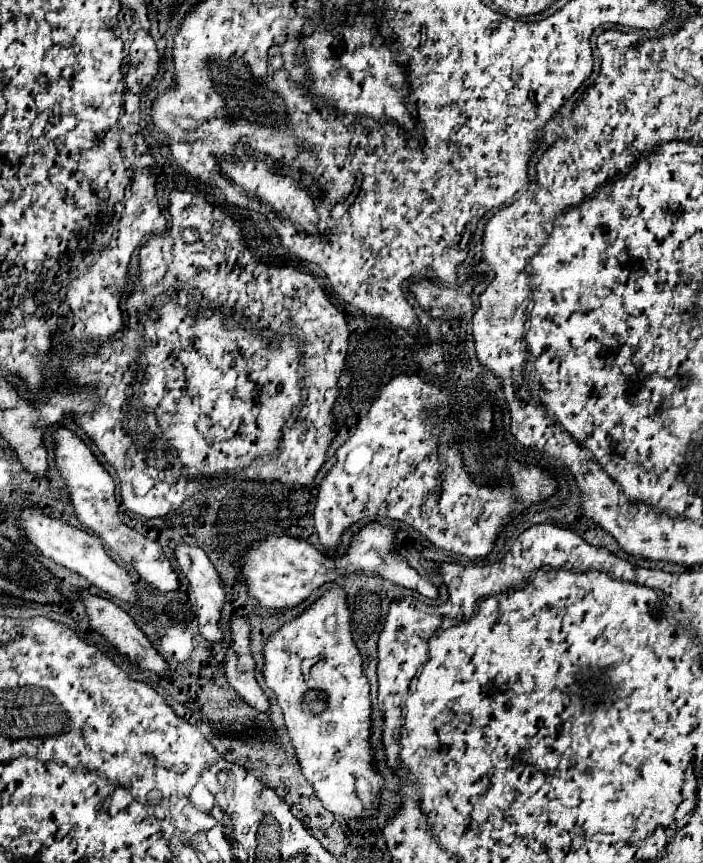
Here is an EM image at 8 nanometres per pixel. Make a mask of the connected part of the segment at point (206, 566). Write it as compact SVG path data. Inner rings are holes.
M180 543L178 551L176 551L176 559L178 559L178 565L184 573L184 577L190 581L188 583L188 589L194 593L196 597L196 607L198 607L198 627L200 627L200 633L204 639L208 639L210 643L220 643L224 639L224 633L220 629L220 613L222 613L222 607L226 603L226 591L224 591L224 585L222 585L222 579L220 575L216 573L214 565L210 563L210 559L206 557L206 553L200 549L200 547L192 547L192 545L186 545L186 543Z

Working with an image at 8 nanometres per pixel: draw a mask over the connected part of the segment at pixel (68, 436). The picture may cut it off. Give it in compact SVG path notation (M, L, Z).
M64 427L56 431L54 441L56 441L56 465L62 473L62 479L68 485L68 493L70 493L70 499L72 499L72 505L74 505L74 511L80 523L92 529L100 539L104 539L112 555L118 555L126 565L134 567L140 573L140 577L148 581L150 585L154 585L158 591L162 593L176 591L180 587L180 581L162 545L158 545L156 541L148 537L142 539L142 543L138 543L140 535L120 521L118 503L114 495L114 481L108 475L108 471L100 465L100 461L92 455L92 451L84 445L84 441Z

